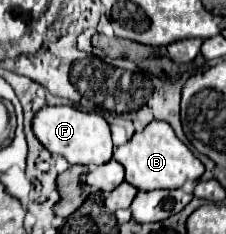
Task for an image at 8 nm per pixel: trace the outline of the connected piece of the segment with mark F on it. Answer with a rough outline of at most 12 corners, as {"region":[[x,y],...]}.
{"region":[[46,105],[32,131],[72,165],[112,157],[110,127],[98,113]]}

